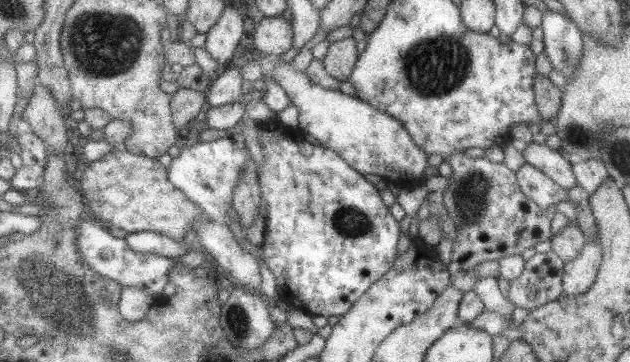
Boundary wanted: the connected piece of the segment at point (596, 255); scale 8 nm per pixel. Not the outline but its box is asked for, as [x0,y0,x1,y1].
[561,238,601,296]

